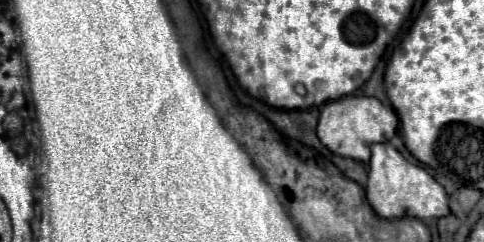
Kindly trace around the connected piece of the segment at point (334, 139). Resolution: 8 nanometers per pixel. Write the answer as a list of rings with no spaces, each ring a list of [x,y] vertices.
[[[349,95],[323,105],[317,135],[331,153],[367,163],[371,157],[369,147],[373,143],[387,143],[395,135],[397,123],[399,119],[395,111],[391,107],[385,107],[379,99],[365,95]]]

